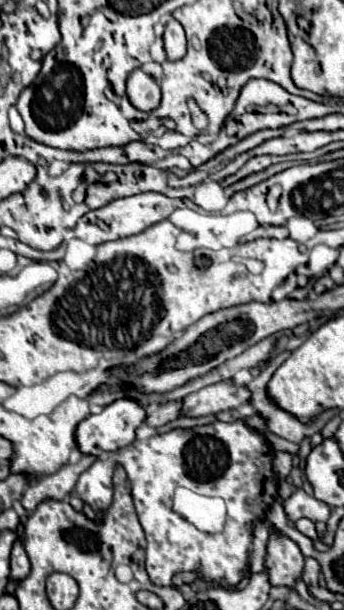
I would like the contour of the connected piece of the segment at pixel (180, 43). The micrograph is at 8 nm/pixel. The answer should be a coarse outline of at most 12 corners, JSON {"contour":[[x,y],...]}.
{"contour":[[171,19],[165,25],[163,41],[169,61],[187,53],[185,29]]}

